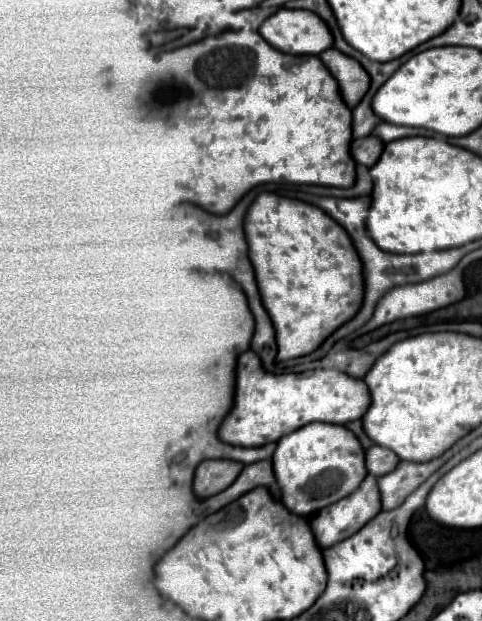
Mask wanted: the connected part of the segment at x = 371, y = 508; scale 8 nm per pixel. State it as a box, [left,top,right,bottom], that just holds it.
[311,476,381,548]

